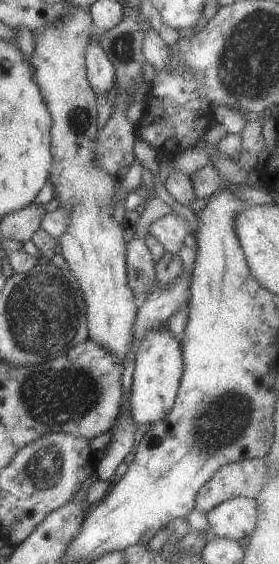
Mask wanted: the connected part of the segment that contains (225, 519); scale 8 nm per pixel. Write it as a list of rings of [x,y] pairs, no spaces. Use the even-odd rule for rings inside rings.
[[[253,498],[225,500],[206,513],[210,531],[235,541],[250,537],[257,524],[256,508],[258,502]]]

